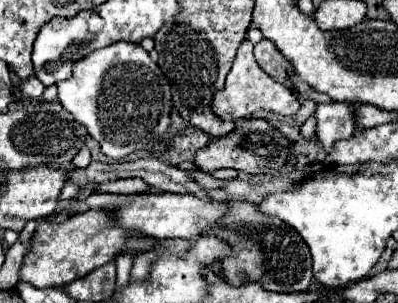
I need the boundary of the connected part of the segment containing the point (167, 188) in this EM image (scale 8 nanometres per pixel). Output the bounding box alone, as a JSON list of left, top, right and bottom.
[67,158,207,198]

